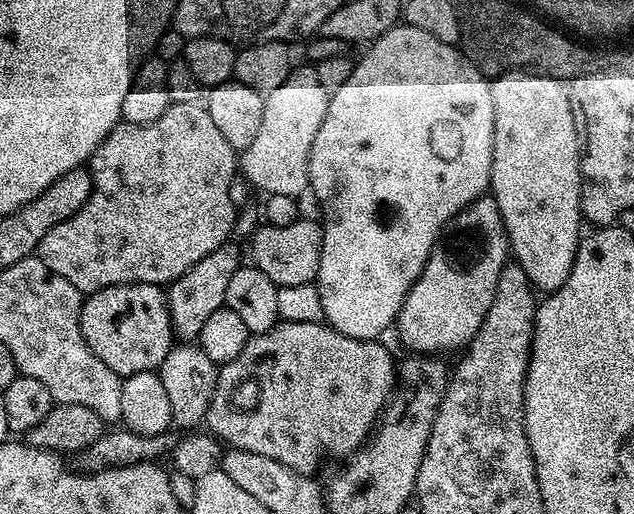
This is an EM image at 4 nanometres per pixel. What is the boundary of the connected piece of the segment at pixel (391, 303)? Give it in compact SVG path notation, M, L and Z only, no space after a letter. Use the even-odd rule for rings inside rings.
M396 25L392 30L386 31L379 39L373 40L365 48L366 51L362 55L362 60L354 63L354 72L352 77L348 77L348 81L344 81L344 85L340 85L340 89L336 89L330 95L330 104L326 110L324 117L324 125L320 125L320 133L316 133L316 141L312 141L312 149L310 150L310 185L309 190L314 191L314 195L318 198L318 203L322 206L322 215L326 218L326 223L321 224L322 228L322 252L320 253L320 269L316 286L320 293L320 301L322 302L322 314L325 322L334 330L339 331L342 335L347 335L353 339L368 339L371 341L379 338L378 334L385 329L386 326L393 324L398 318L398 312L402 309L402 302L406 300L406 295L412 289L412 285L420 277L420 273L424 269L424 265L428 261L428 257L434 248L434 242L438 240L438 234L443 227L449 223L450 218L456 213L460 213L460 209L464 209L472 201L479 199L481 195L487 194L490 185L490 169L492 167L492 141L494 140L494 118L492 117L492 89L490 88L490 79L474 66L466 55L455 44L445 43L436 37L432 37L432 33L424 33L424 29L416 29L409 25Z

